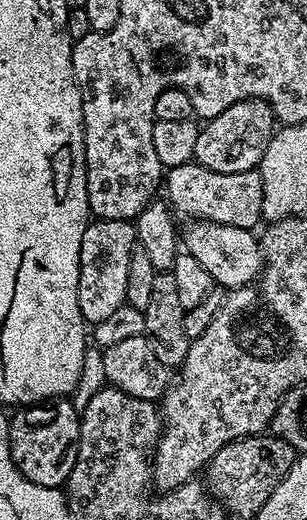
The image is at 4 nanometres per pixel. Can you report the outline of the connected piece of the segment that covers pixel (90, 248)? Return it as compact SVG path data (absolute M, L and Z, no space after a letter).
M99 220L89 221L86 232L82 232L82 252L80 253L80 267L78 268L78 308L82 312L85 323L97 326L102 320L126 304L126 279L130 273L130 252L137 246L135 225L131 221Z

